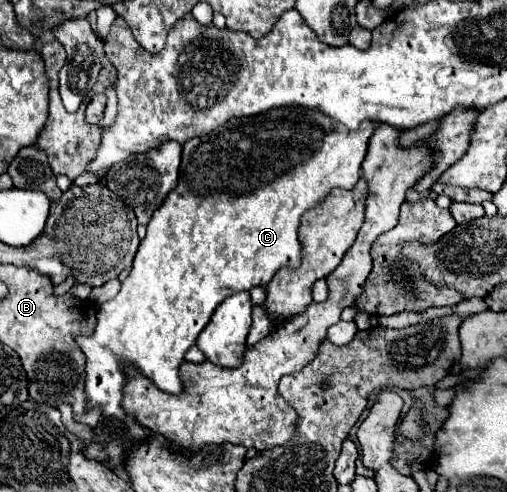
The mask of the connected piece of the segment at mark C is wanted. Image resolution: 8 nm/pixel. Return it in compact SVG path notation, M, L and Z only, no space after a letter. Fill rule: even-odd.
M293 105L283 107L283 109L269 109L265 113L253 115L253 117L233 117L229 119L225 125L217 127L213 133L203 135L203 137L193 137L189 143L183 145L183 163L181 163L181 173L179 173L179 185L167 195L167 199L163 201L163 205L153 213L151 221L147 223L147 237L141 241L139 251L135 255L133 261L133 269L129 273L129 277L121 283L119 293L101 305L99 313L97 313L97 327L95 333L91 337L77 337L77 345L81 347L81 351L87 357L87 383L85 383L85 391L89 397L89 405L101 405L105 409L103 419L99 421L99 425L95 427L95 443L85 445L85 455L89 459L97 459L101 463L105 463L105 459L113 461L113 465L117 467L117 471L123 469L123 459L127 453L127 447L133 443L143 443L149 437L149 429L141 427L137 421L133 421L131 415L127 415L121 409L121 399L123 399L123 385L125 385L125 377L119 371L121 361L131 361L133 365L137 365L137 369L141 369L141 373L155 381L155 385L161 391L169 391L169 393L181 393L183 391L183 383L179 379L179 365L183 363L183 357L187 353L187 349L195 343L195 339L199 337L199 333L203 331L203 327L209 323L213 311L217 309L217 305L221 305L227 297L231 297L237 291L249 291L253 287L265 287L273 275L277 273L277 269L281 267L289 267L295 269L301 263L301 244L298 239L299 223L301 223L301 215L309 209L315 207L325 195L329 195L329 191L333 187L341 187L341 189L353 189L353 177L361 175L361 163L363 157L367 153L367 143L373 135L373 121L367 121L365 125L361 125L359 129L351 131L345 129L343 125L333 125L333 121L329 121L329 117L325 117L323 113L317 113L317 109L293 109Z

